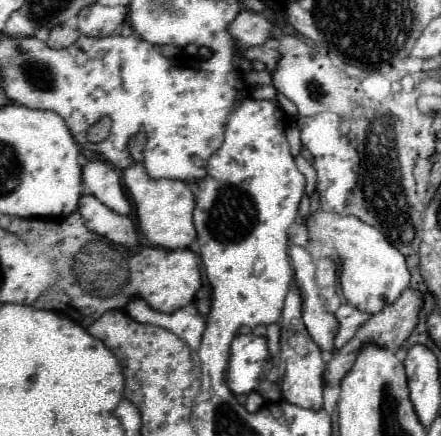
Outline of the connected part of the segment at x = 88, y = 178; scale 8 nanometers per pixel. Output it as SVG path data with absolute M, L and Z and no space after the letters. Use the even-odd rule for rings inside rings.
M91 161L83 167L83 187L85 193L97 197L103 205L113 209L119 215L131 213L131 203L125 197L121 177L105 161Z

